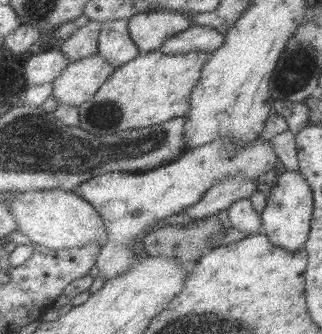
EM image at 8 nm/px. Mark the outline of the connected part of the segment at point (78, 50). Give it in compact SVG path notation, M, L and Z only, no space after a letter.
M88 21L85 26L77 28L71 39L64 41L60 48L71 63L97 54L97 39L102 24L97 21Z

